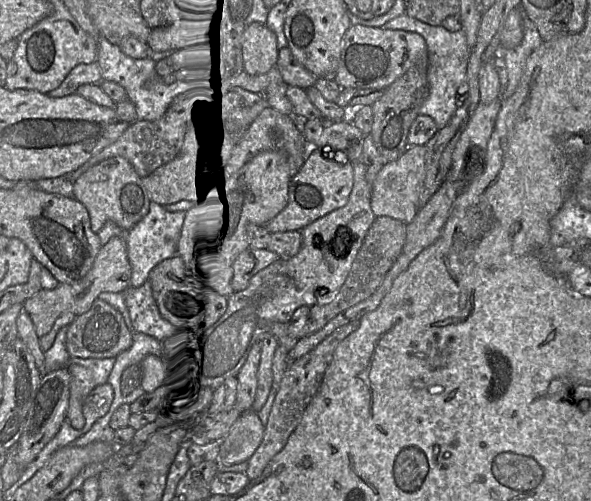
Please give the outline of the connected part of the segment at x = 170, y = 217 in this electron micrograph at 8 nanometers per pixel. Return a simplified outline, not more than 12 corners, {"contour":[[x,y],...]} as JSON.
{"contour":[[151,201],[130,230],[107,221],[102,246],[125,240],[130,287],[148,281],[159,263],[179,254],[185,212]]}

